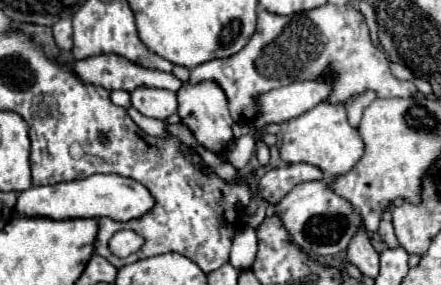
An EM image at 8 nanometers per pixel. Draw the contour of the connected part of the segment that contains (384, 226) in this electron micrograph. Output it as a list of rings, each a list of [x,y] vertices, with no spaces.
[[[381,220],[379,224],[379,230],[377,230],[383,238],[383,242],[389,246],[389,248],[397,248],[399,242],[397,242],[397,236],[395,236],[395,230],[393,230],[393,224],[389,220]]]

